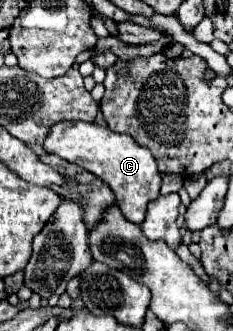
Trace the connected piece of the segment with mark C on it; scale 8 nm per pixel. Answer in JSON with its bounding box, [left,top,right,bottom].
[44,121,162,225]

